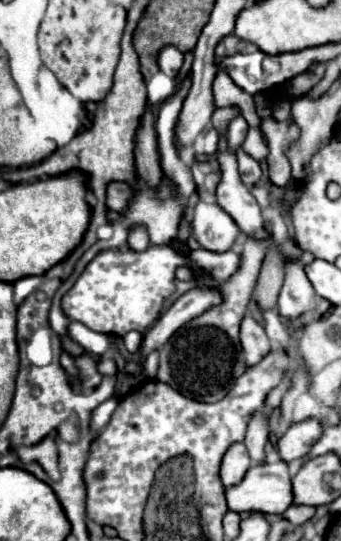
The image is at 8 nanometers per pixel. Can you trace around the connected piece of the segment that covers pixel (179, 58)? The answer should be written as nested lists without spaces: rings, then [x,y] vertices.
[[[172,45],[164,47],[164,49],[160,51],[160,57],[158,57],[160,69],[162,69],[166,75],[170,75],[170,77],[176,77],[176,75],[178,75],[178,71],[180,71],[180,67],[182,67],[182,61],[184,61],[184,55],[182,55],[176,47],[172,47]]]

